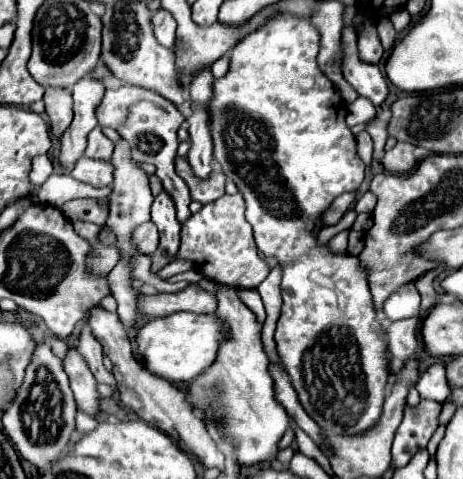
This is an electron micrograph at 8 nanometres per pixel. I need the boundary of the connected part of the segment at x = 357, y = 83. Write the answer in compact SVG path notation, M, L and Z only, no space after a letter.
M351 25L343 29L343 77L345 81L361 95L367 97L373 105L381 105L387 97L387 79L377 65L369 65L359 59L357 33Z

